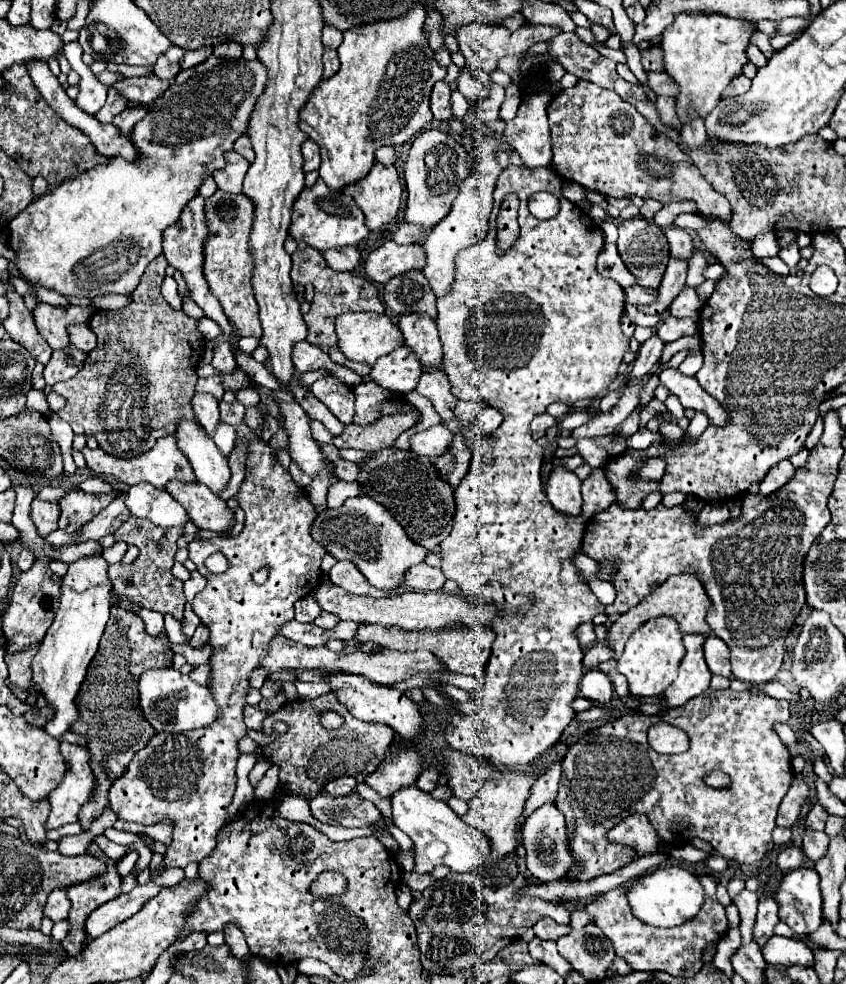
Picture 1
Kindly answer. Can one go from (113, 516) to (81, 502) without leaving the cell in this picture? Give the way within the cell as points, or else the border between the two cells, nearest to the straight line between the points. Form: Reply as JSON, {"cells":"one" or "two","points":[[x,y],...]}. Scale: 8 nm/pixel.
{"cells":"two","points":[[76,535],[82,525],[91,521],[96,515],[107,509],[108,505],[112,504],[112,501],[116,499],[117,493]]}

